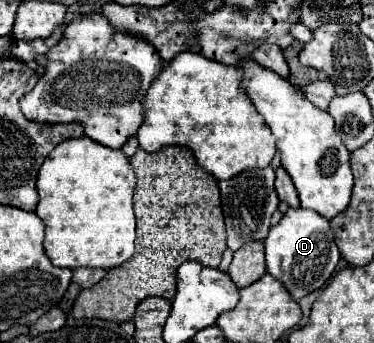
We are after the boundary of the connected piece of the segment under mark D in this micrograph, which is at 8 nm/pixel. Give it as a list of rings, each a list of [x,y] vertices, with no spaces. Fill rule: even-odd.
[[[289,208],[283,214],[281,222],[273,226],[265,238],[265,258],[267,272],[281,280],[295,300],[301,300],[303,296],[321,290],[331,280],[339,262],[339,248],[335,244],[327,218],[315,210]]]

